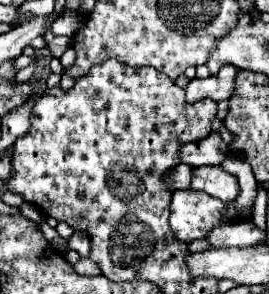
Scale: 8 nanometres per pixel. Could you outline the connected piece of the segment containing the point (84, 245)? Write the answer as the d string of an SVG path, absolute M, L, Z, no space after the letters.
M76 230L70 238L66 238L66 244L70 250L76 250L82 258L88 256L88 252L90 252L90 238L86 236L86 232Z

